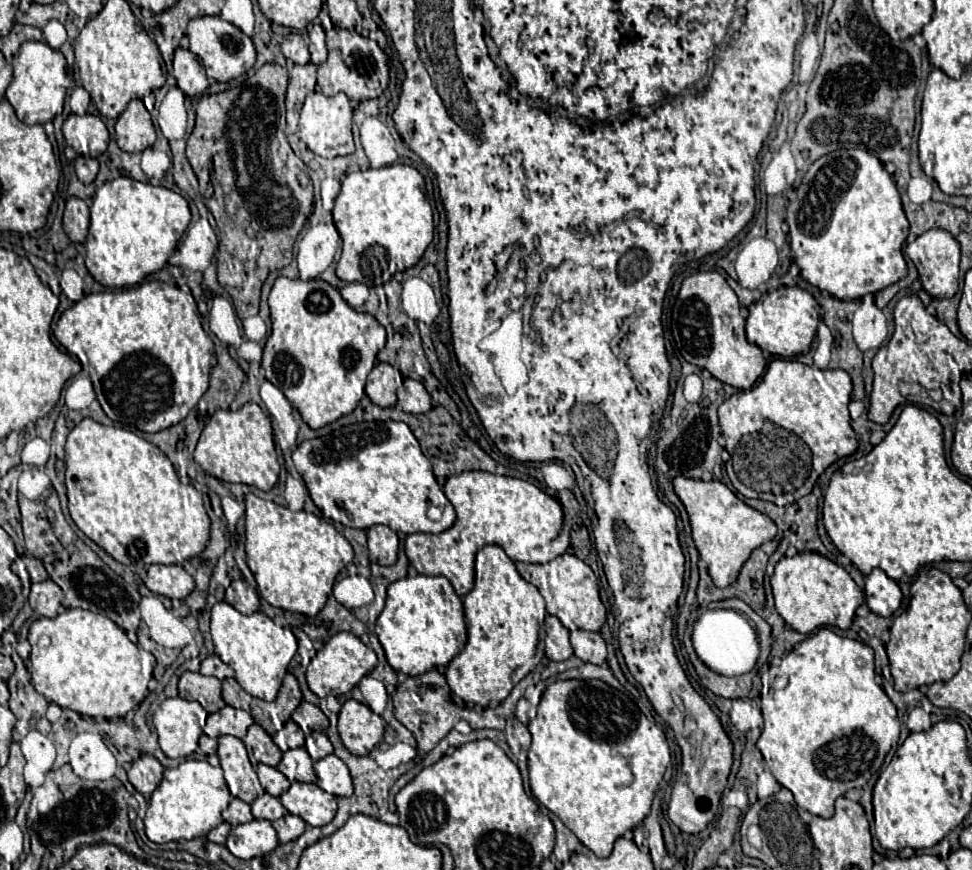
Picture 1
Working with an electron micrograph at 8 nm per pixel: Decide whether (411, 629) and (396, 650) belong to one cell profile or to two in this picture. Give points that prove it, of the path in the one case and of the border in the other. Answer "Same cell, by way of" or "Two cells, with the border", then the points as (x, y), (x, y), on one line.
Same cell, by way of (403, 638)

